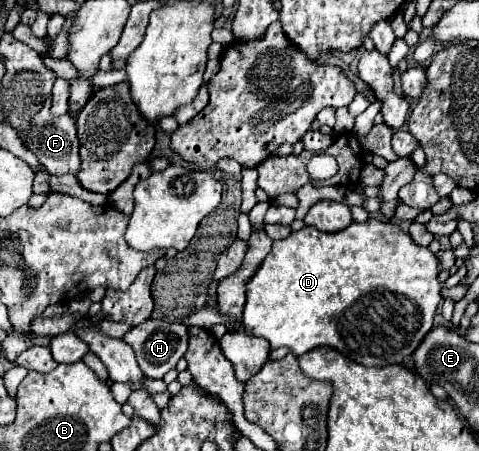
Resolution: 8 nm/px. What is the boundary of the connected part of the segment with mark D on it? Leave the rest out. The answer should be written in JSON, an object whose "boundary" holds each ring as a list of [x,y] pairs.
{"boundary":[[[371,217],[365,223],[353,221],[337,233],[303,227],[287,239],[273,241],[273,249],[247,283],[245,333],[267,339],[271,349],[289,347],[297,357],[315,347],[333,347],[365,367],[401,365],[433,329],[433,315],[441,301],[437,275],[439,259],[435,253],[429,247],[415,245],[397,223],[383,223]]]}

